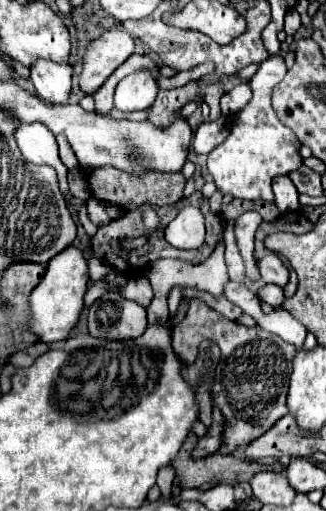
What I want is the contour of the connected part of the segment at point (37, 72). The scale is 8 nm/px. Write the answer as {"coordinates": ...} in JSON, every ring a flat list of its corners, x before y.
{"coordinates":[[37,59,31,65,29,79,33,81,35,91,43,101,53,105,67,105,71,91,71,75,73,75,71,65,59,65,55,61]]}

